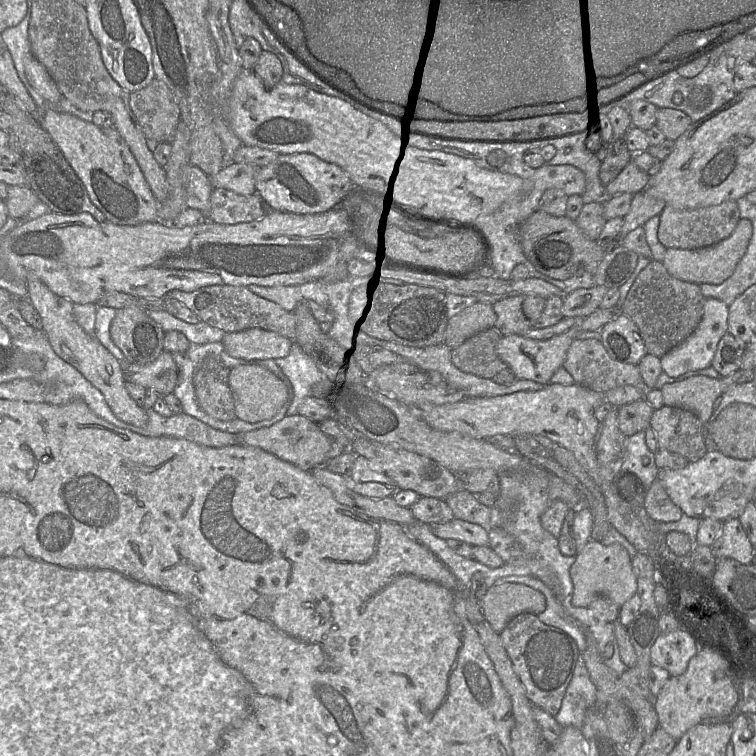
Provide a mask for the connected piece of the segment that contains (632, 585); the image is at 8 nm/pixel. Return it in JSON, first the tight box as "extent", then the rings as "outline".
{"extent":[570,540,637,607],"outline":[[[589,540],[577,553],[570,568],[570,576],[574,586],[572,604],[575,607],[588,607],[596,596],[606,596],[618,606],[622,606],[637,593],[637,577],[633,572],[632,558],[619,543],[604,545]]]}

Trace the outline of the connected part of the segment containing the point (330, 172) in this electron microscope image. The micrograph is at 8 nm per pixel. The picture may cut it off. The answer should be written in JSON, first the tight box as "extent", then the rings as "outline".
{"extent":[256,153,354,214],"outline":[[[310,153],[280,154],[273,162],[261,167],[256,176],[256,193],[269,210],[299,214],[322,213],[341,206],[341,201],[347,199],[348,191],[354,187],[351,178],[341,167]]]}

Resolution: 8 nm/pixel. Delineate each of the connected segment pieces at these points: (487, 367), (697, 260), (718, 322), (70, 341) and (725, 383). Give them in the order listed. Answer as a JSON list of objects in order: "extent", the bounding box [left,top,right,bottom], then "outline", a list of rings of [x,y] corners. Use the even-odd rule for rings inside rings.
[{"extent":[450,327,507,379],"outline":[[[495,327],[479,332],[459,347],[450,350],[452,363],[462,372],[481,378],[493,379],[499,372],[507,368],[507,365],[498,357],[495,350],[501,337]]]},{"extent":[662,218,751,285],"outline":[[[740,218],[733,232],[724,240],[715,245],[694,250],[668,248],[662,263],[668,273],[679,280],[698,285],[721,284],[732,275],[738,262],[746,253],[751,236],[751,221]]]},{"extent":[660,298,728,377],"outline":[[[705,298],[704,314],[696,330],[680,345],[660,358],[663,371],[670,377],[678,377],[689,371],[696,371],[711,366],[717,345],[728,332],[728,305],[715,298]]]},{"extent":[26,281,148,427],"outline":[[[26,281],[27,299],[38,311],[46,334],[54,352],[76,368],[93,386],[103,394],[112,412],[120,420],[137,427],[144,427],[148,422],[146,410],[140,407],[126,389],[126,375],[123,365],[95,338],[85,332],[73,315],[74,304],[52,292],[42,281]]]},{"extent":[660,369,754,424],"outline":[[[738,369],[729,376],[718,379],[707,376],[693,376],[683,381],[668,383],[660,391],[666,406],[689,410],[697,415],[703,424],[707,424],[713,413],[717,398],[731,386],[750,382],[754,370]]]}]

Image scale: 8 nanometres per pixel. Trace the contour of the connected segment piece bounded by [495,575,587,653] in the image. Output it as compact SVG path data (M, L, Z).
M529 575L502 577L495 583L502 584L507 582L525 584L541 592L546 599L546 609L537 615L538 619L548 626L563 630L572 637L576 641L580 653L586 649L587 639L585 631L578 622L565 611L558 597L545 583L537 577Z

